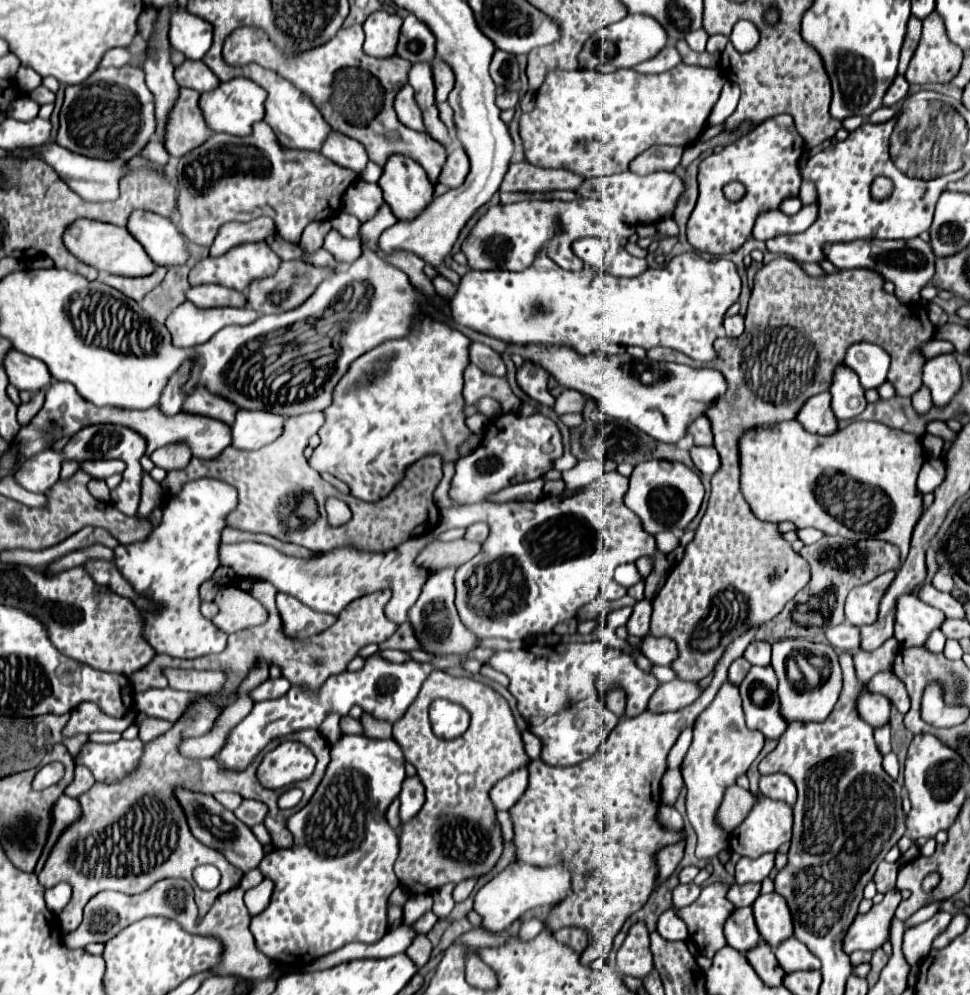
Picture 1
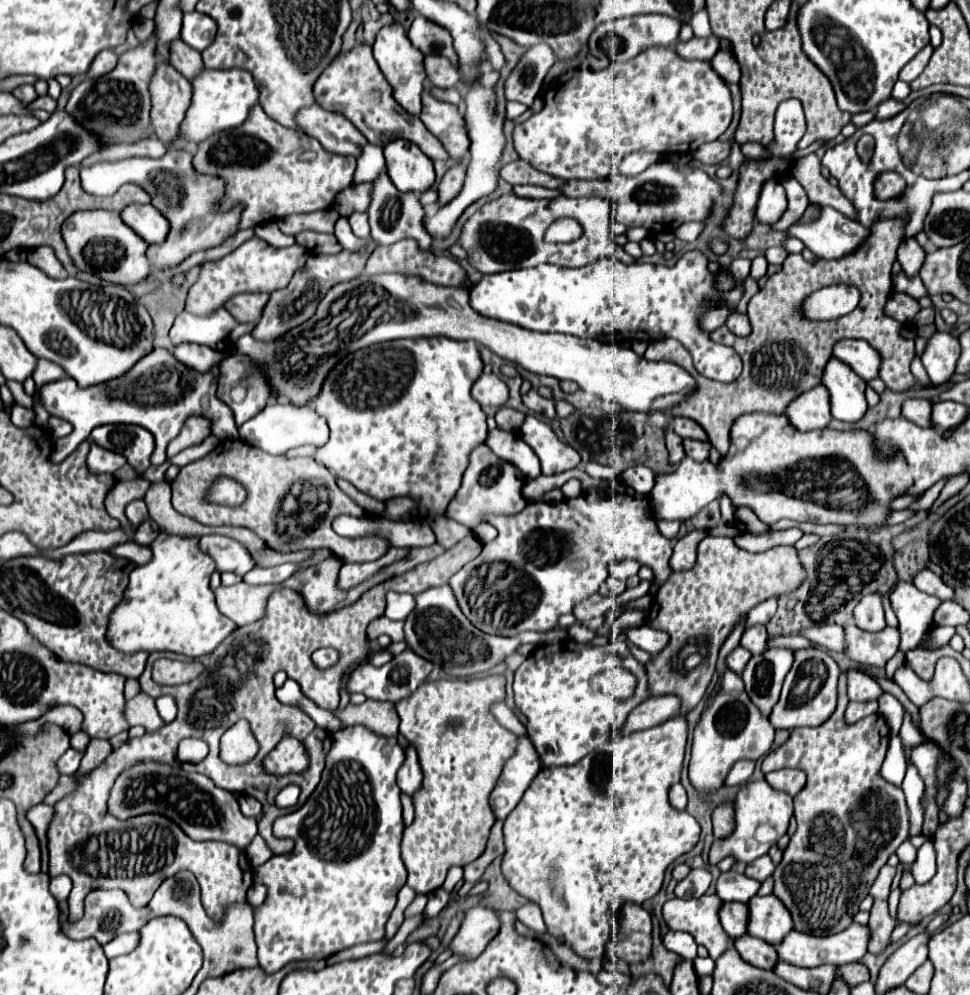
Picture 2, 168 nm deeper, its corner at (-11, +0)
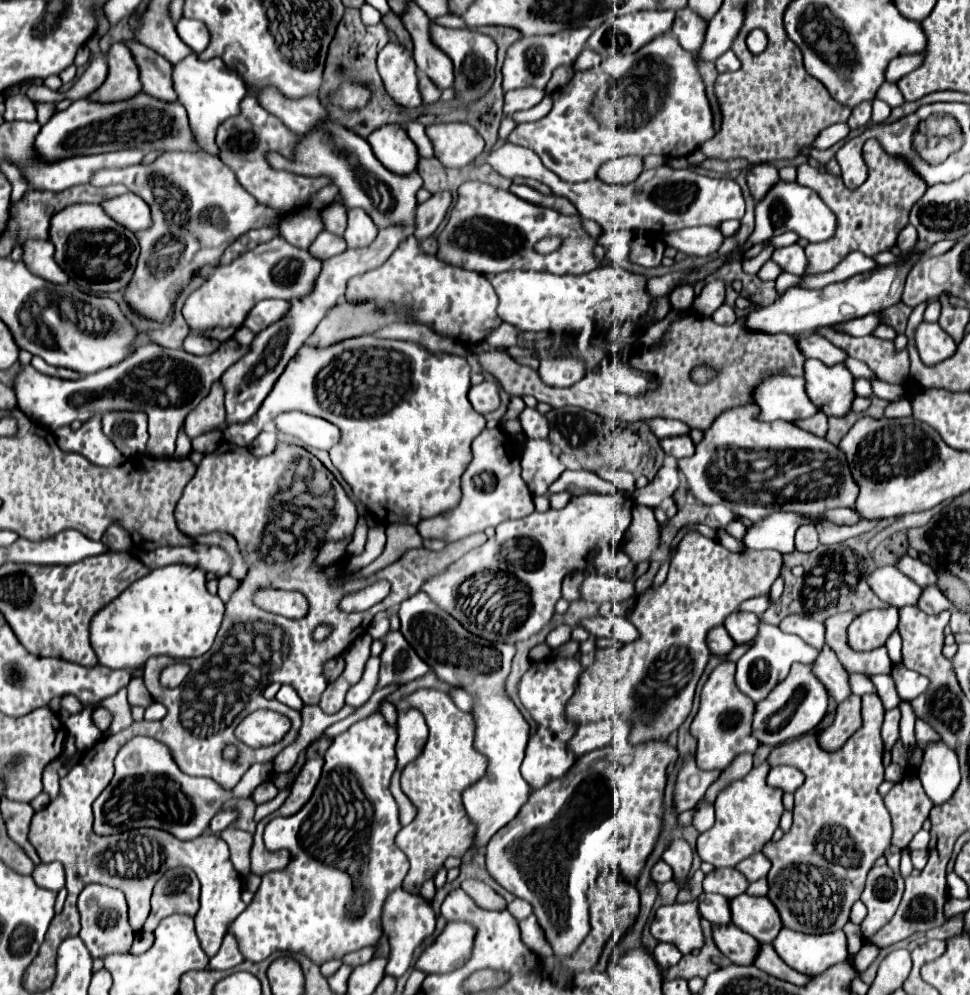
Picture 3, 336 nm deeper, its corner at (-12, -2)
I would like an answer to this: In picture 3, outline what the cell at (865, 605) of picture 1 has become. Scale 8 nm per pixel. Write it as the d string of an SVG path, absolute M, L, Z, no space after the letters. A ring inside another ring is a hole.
M866 610L848 626L848 644L856 652L870 652L886 644L898 626L898 610Z

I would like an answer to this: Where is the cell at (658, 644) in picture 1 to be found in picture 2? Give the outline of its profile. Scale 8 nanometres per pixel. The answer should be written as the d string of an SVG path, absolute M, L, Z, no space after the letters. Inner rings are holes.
M647 624L639 626L639 628L629 628L625 632L627 640L635 646L639 646L641 650L649 652L649 654L659 654L665 650L667 642L669 642L669 634L667 632L661 632L661 630L655 630Z

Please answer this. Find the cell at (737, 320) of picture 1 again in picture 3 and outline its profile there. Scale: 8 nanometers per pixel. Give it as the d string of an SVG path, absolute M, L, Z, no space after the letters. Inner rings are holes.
M722 304L722 306L712 314L712 320L714 320L716 324L726 326L726 324L734 324L734 322L736 322L736 314L734 314L734 310L732 310L730 306Z

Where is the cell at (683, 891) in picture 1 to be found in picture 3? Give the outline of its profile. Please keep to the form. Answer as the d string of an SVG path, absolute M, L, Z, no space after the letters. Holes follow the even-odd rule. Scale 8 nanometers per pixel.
M676 838L676 840L672 840L672 844L664 850L662 860L664 860L668 866L672 866L676 880L684 880L684 876L686 876L688 870L690 870L690 864L692 864L692 848L688 846L686 840Z

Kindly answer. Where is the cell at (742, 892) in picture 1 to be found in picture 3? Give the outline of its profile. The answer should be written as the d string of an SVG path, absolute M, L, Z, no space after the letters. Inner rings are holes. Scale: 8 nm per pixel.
M716 868L710 874L706 874L702 886L704 892L732 898L738 896L740 892L746 892L748 882L744 880L744 876L740 876L740 872L736 872L736 868Z

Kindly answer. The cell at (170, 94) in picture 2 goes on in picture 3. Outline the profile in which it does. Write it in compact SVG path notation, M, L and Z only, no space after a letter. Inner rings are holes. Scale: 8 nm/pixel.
M122 40L132 56L136 58L138 70L140 70L140 84L144 92L150 92L150 96L156 96L160 100L176 100L176 92L172 88L172 64L164 60L164 56L148 50L138 40Z

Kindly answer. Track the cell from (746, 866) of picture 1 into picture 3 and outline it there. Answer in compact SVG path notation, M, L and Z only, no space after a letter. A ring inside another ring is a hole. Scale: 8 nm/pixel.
M758 852L758 854L754 854L754 856L748 856L746 860L742 860L740 864L736 864L736 870L740 872L740 874L744 874L744 878L748 880L748 882L756 882L758 878L764 878L766 874L768 874L768 870L770 870L770 860L762 854L762 852Z

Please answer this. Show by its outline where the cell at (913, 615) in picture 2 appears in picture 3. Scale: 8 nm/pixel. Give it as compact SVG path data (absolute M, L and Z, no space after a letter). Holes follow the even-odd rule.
M896 566L876 568L872 574L866 576L866 582L880 600L896 608L902 608L904 604L916 606L922 592L922 588L916 582L908 580L908 576L902 574Z

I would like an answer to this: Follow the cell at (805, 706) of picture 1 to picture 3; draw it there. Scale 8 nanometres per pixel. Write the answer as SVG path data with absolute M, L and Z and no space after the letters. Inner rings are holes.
M794 664L786 680L782 680L762 702L756 704L752 718L752 736L760 744L778 746L790 738L808 734L822 722L826 706L828 692L824 692L824 686L816 680L816 676L812 676L812 668L806 664Z

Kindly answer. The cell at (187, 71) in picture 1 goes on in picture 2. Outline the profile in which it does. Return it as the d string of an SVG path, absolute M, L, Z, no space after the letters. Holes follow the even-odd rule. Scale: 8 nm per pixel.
M175 42L175 54L171 54L171 64L191 82L205 70L201 54L197 50L191 50L185 42Z

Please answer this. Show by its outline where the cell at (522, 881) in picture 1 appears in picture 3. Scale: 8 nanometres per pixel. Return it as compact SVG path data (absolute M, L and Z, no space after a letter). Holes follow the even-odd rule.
M464 922L446 924L444 932L422 950L422 954L414 960L412 968L422 970L426 974L444 974L460 968L472 948L472 926Z

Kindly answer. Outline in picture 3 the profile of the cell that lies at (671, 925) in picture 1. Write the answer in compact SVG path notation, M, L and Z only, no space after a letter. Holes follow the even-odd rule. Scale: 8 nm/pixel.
M660 942L654 948L652 954L654 954L654 960L656 960L658 968L670 968L670 966L674 966L682 958L682 954L676 948L672 948L670 944L664 944L664 942Z

